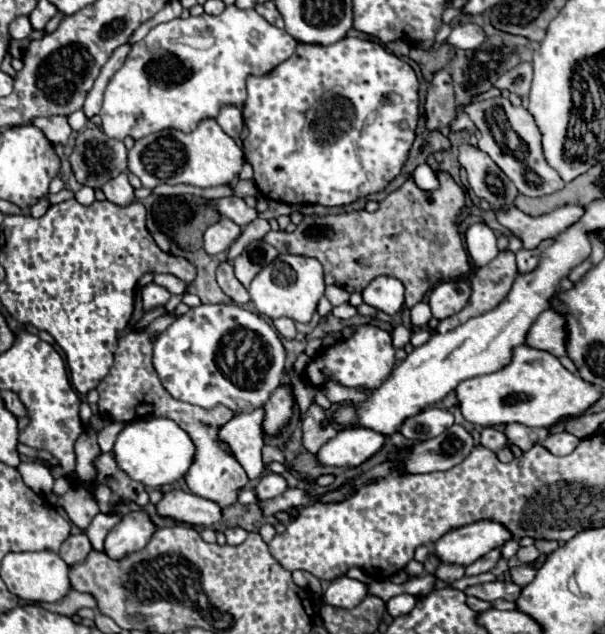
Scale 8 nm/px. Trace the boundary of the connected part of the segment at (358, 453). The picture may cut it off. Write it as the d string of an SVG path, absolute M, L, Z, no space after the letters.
M369 428L341 430L333 440L329 440L321 448L317 460L329 468L359 466L365 460L369 460L375 452L379 452L383 444L385 436Z

